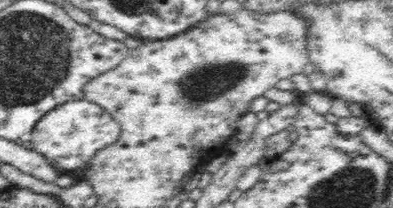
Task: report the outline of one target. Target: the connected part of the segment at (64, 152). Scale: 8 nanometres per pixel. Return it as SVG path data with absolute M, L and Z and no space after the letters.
M75 100L49 110L29 136L36 152L45 156L49 164L59 168L59 171L63 170L64 174L67 172L71 176L71 172L85 168L103 148L117 143L121 133L119 126L101 106L89 100Z

